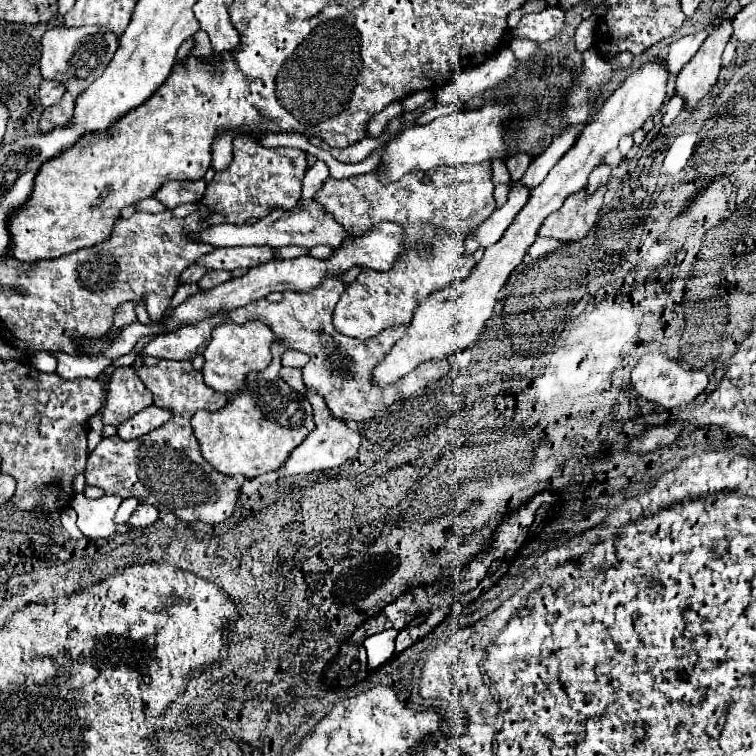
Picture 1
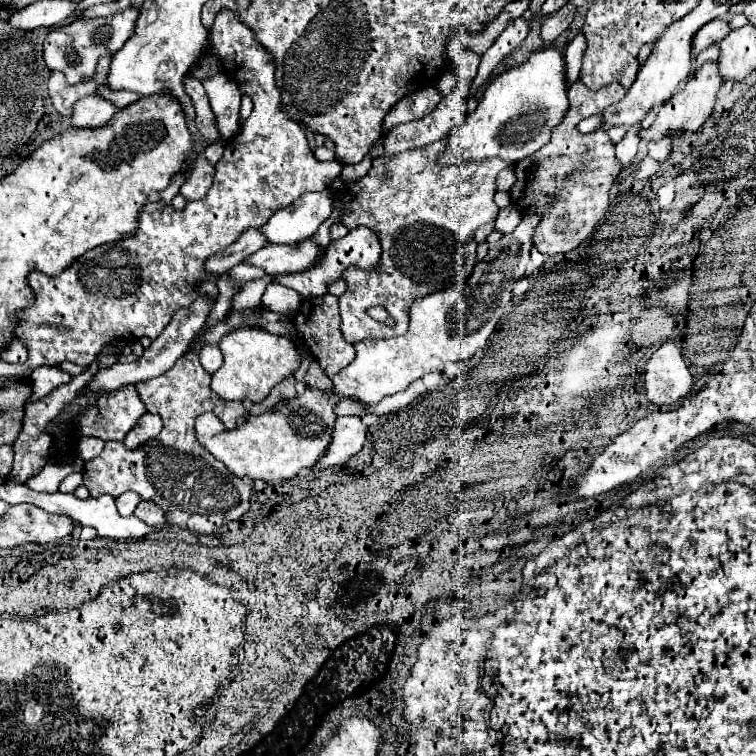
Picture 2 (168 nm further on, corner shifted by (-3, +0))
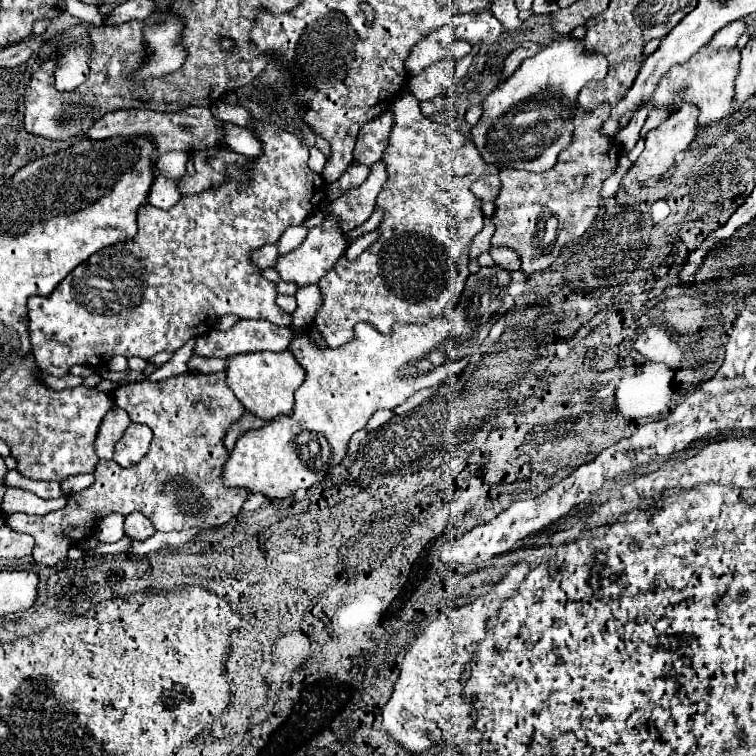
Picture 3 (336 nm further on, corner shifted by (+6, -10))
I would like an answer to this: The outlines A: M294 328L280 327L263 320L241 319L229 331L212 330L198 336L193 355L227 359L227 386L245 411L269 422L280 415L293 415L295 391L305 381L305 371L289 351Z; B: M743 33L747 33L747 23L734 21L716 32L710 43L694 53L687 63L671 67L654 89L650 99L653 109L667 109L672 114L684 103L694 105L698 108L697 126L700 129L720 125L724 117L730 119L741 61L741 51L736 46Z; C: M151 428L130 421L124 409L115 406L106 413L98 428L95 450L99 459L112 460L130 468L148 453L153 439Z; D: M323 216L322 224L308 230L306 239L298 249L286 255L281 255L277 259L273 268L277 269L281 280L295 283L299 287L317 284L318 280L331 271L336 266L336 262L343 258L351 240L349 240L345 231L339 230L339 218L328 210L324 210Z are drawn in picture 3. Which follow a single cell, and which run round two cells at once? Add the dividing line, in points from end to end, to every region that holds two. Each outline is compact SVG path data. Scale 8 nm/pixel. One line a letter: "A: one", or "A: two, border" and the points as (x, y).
A: two, border (288, 350), (279, 350), (277, 352), (269, 350), (243, 352), (234, 354), (227, 359)
B: two, border (708, 46), (722, 47), (736, 48)
C: two, border (131, 422), (115, 443), (113, 458)
D: one

